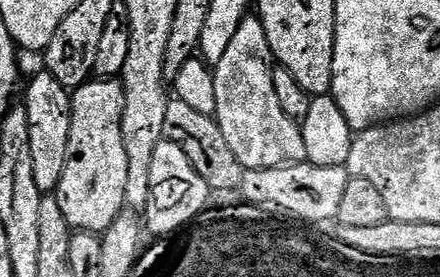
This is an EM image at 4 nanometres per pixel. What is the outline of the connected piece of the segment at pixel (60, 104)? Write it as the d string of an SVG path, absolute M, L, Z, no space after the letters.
M44 70L29 84L23 106L27 110L27 122L31 126L31 163L35 169L35 186L42 194L56 193L59 178L63 178L63 166L67 166L67 142L71 138L73 97L51 73Z

